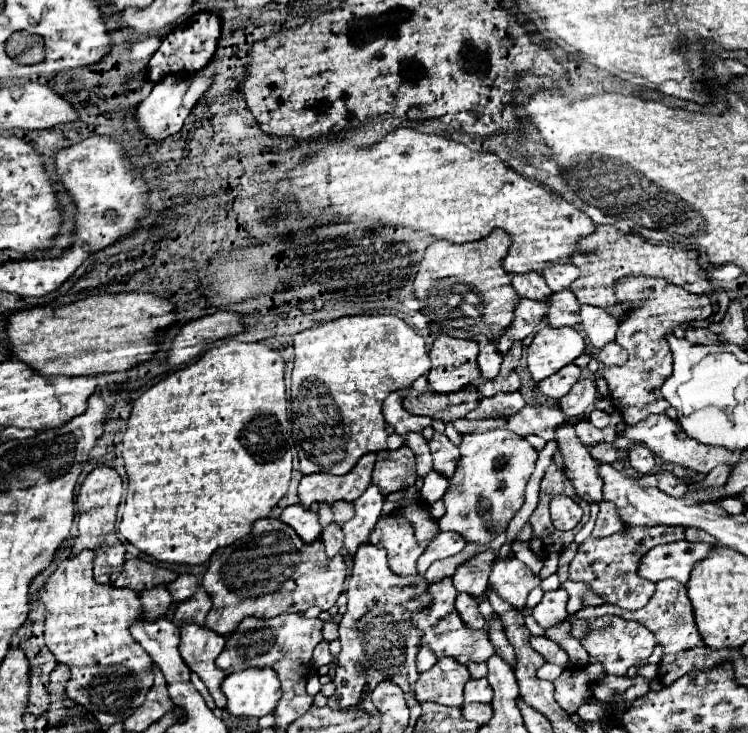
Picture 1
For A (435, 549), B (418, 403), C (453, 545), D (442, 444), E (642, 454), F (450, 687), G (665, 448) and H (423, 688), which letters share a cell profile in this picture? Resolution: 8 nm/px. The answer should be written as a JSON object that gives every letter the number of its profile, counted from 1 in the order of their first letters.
{"A":1,"B":2,"C":1,"D":3,"E":4,"F":5,"G":6,"H":5}

